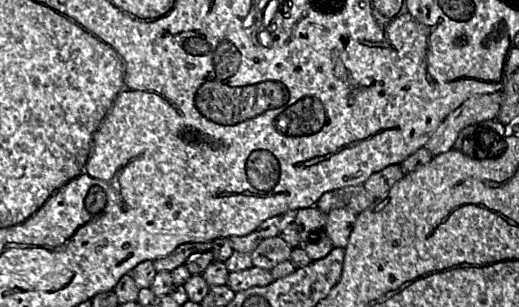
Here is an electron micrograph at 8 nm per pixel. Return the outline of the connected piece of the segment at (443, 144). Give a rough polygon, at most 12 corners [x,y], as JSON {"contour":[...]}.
{"contour":[[501,92],[471,96],[444,119],[424,147],[453,149],[461,130],[496,120]]}

